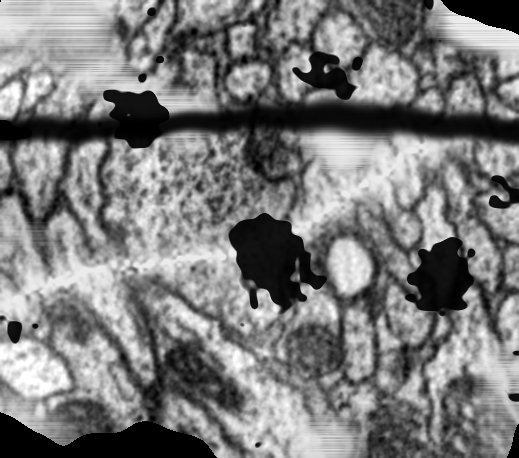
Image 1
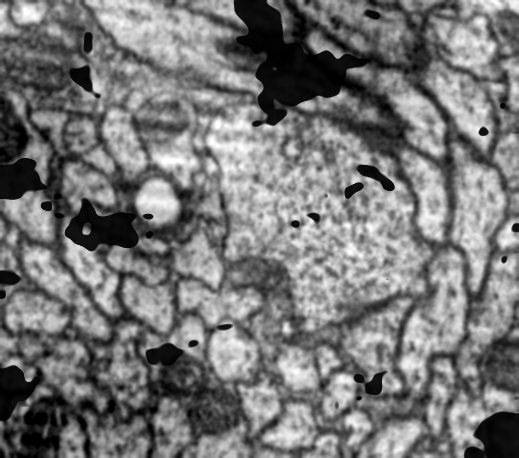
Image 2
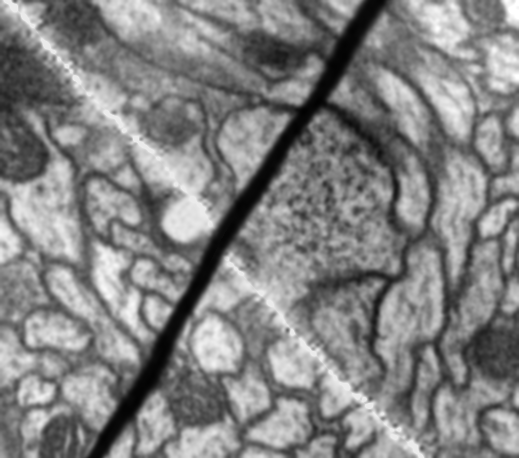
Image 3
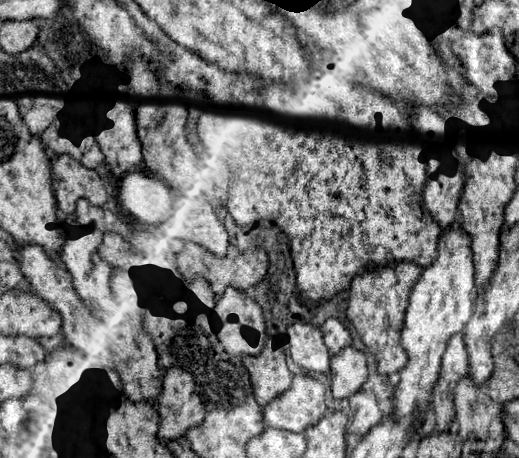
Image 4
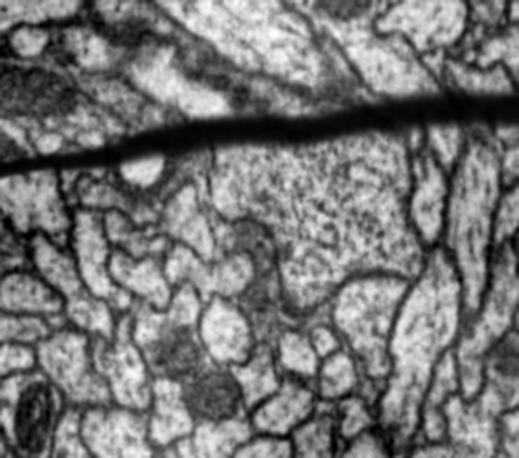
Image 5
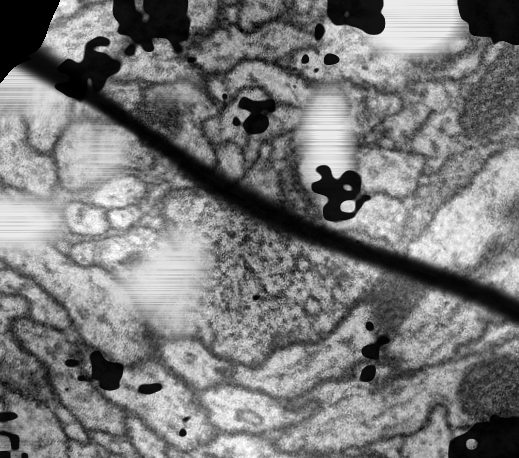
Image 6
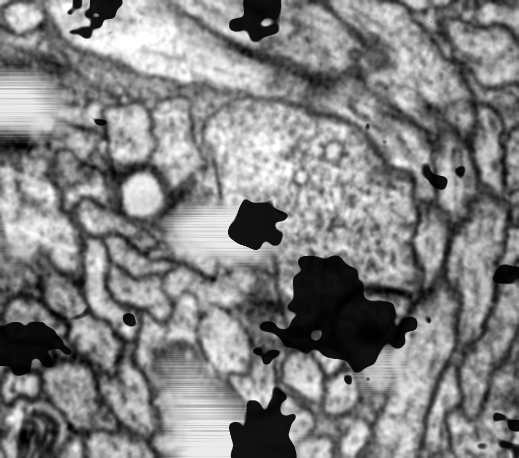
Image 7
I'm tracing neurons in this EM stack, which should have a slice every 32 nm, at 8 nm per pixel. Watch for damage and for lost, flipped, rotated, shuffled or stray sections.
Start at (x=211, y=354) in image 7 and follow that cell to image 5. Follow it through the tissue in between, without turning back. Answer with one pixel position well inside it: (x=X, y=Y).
(x=225, y=333)

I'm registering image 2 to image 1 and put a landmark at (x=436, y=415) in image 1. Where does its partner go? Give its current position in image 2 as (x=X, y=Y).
(x=23, y=113)

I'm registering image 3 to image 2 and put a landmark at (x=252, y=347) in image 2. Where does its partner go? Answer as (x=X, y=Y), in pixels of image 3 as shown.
(x=238, y=341)

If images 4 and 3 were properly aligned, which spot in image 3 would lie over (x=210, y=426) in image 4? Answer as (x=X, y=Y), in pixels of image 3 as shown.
(x=184, y=441)

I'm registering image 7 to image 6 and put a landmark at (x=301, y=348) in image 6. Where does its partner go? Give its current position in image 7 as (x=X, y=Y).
(x=377, y=143)

